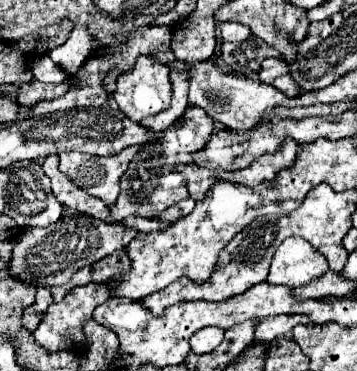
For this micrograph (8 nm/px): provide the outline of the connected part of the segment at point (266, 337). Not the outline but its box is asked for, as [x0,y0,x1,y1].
[254,316,314,342]

